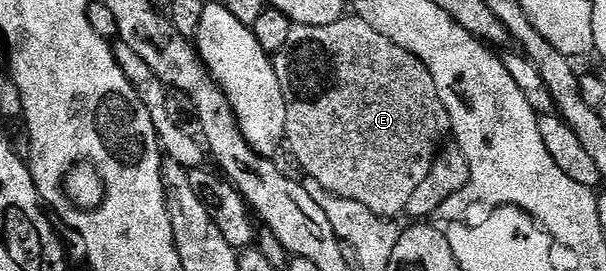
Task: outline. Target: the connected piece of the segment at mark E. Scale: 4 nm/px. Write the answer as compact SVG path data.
M344 16L325 28L292 25L285 48L273 61L285 100L285 142L291 145L302 173L330 194L365 204L379 218L391 220L394 214L402 215L409 198L428 176L451 128L449 112L437 96L429 68L357 16Z

